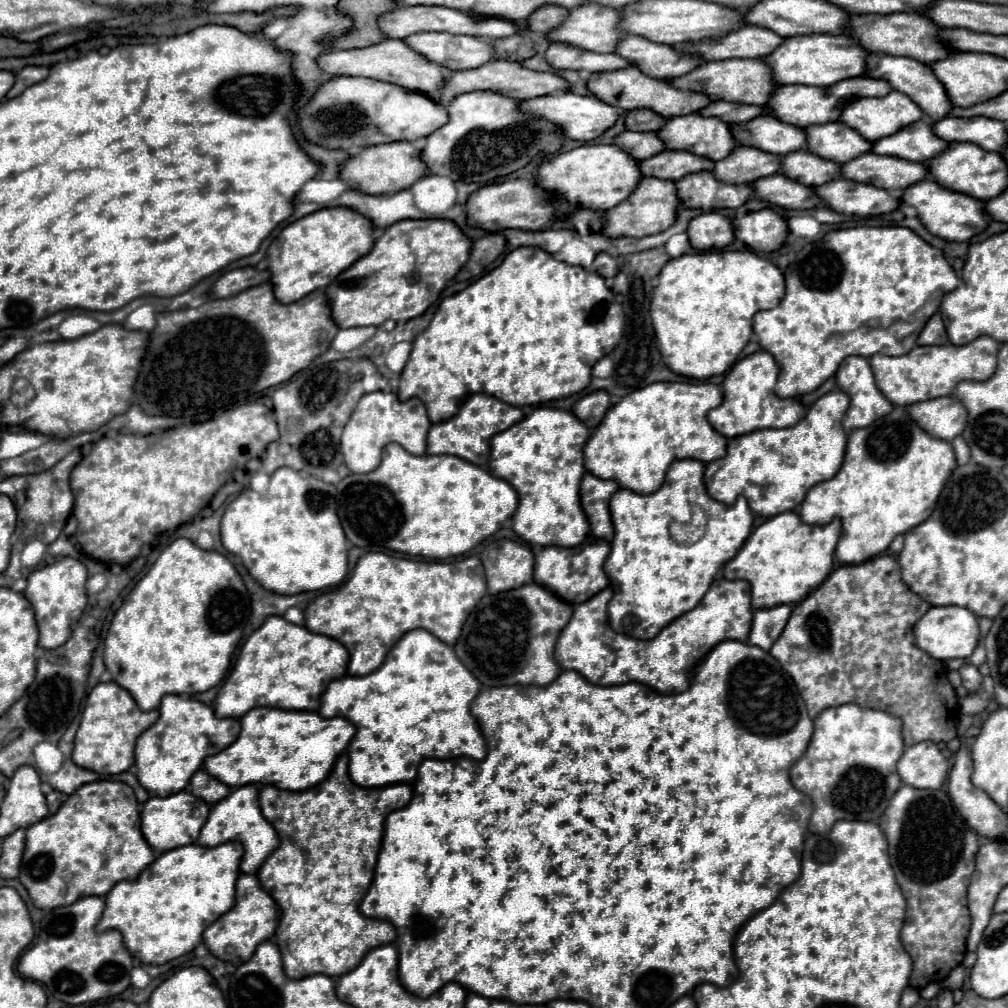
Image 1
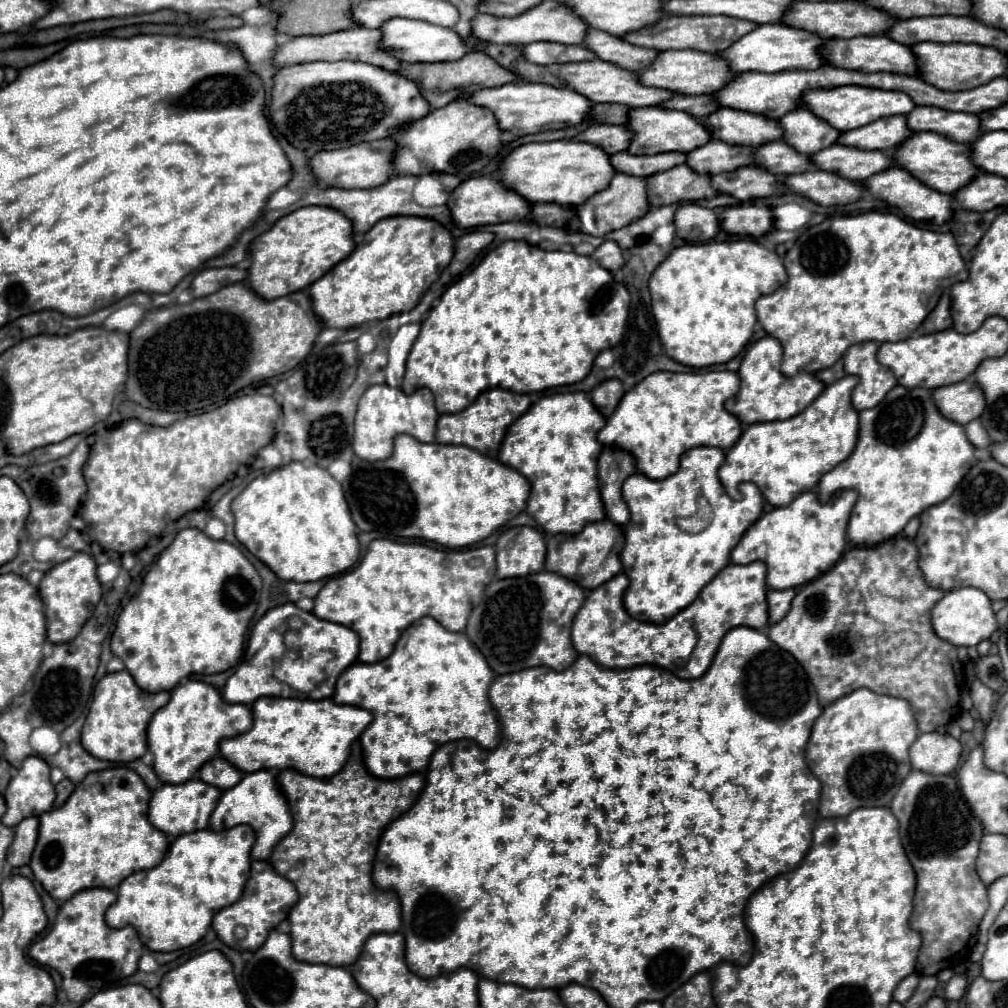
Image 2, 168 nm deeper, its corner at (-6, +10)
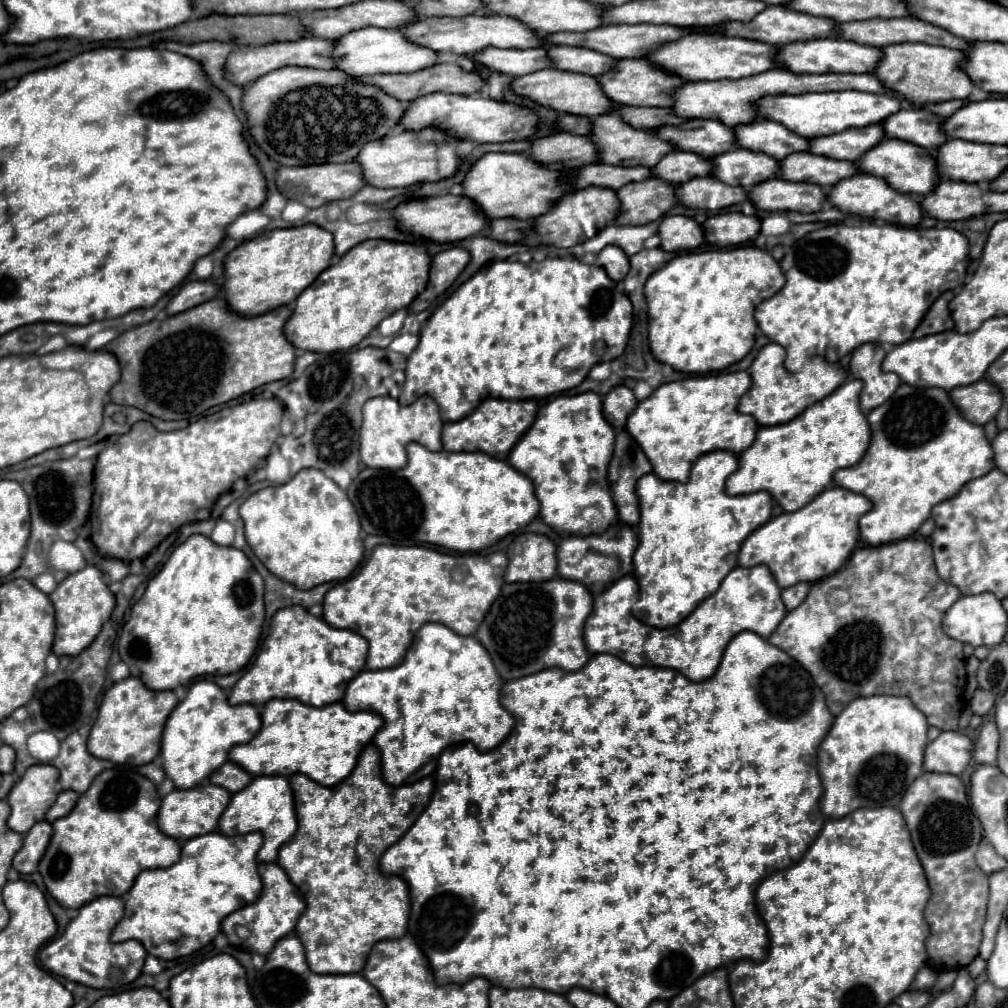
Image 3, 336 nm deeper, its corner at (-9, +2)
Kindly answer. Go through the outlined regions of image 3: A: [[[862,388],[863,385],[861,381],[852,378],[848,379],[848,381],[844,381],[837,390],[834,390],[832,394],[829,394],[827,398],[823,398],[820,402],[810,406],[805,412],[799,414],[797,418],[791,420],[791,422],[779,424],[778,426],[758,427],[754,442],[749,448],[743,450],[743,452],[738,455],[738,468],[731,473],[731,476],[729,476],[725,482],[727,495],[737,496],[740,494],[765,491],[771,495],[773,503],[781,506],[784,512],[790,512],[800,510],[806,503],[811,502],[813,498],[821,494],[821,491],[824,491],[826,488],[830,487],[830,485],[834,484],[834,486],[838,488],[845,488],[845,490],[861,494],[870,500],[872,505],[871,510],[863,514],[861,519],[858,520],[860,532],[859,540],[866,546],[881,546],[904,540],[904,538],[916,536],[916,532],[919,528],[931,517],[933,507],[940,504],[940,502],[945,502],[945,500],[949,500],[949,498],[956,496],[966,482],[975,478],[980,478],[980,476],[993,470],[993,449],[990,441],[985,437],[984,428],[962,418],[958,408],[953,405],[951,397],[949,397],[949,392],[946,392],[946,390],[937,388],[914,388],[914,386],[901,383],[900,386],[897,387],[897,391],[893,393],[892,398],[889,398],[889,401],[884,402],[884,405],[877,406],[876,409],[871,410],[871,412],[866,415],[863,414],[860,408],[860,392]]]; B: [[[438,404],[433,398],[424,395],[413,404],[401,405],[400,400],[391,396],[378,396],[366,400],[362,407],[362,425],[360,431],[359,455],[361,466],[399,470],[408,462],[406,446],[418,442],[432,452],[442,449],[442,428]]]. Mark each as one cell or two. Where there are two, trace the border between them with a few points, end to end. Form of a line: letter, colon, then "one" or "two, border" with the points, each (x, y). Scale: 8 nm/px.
A: two, border (866, 415), (870, 430), (868, 445), (860, 460), (841, 467), (832, 476), (833, 483)
B: one

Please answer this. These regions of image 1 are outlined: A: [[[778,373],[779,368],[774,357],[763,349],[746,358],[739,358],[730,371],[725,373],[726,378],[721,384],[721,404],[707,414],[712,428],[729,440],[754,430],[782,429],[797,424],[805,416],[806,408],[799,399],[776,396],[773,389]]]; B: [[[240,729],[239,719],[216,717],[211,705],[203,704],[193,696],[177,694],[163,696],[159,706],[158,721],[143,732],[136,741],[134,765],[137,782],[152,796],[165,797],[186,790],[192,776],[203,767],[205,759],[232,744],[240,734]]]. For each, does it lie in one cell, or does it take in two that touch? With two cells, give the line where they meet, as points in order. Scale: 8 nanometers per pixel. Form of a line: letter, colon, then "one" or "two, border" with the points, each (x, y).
A: one
B: one

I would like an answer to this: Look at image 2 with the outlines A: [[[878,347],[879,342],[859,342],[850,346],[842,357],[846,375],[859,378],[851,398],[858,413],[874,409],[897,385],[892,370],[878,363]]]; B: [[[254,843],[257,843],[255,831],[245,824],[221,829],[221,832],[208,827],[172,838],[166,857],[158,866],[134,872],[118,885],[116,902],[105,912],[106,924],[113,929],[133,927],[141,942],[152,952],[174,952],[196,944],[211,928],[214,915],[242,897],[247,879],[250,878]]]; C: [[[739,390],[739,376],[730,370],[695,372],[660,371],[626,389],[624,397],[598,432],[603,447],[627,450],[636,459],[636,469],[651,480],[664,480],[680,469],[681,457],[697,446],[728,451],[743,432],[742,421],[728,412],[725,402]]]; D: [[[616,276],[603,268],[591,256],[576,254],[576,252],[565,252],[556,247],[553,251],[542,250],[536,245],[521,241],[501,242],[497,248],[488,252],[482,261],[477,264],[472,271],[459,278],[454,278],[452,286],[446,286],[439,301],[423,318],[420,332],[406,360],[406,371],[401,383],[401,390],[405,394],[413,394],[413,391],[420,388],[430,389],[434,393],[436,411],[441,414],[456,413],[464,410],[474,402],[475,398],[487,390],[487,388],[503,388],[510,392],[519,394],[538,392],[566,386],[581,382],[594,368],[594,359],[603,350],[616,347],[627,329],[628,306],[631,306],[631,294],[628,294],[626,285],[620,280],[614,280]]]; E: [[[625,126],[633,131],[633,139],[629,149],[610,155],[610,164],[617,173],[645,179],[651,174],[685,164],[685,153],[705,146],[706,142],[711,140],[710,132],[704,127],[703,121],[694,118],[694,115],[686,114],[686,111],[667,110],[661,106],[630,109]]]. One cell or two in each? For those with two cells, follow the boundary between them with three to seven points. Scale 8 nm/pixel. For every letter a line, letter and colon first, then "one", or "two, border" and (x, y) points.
A: one
B: one
C: one
D: one
E: two, border (624, 151), (633, 154), (653, 154), (661, 151), (679, 151), (684, 153)

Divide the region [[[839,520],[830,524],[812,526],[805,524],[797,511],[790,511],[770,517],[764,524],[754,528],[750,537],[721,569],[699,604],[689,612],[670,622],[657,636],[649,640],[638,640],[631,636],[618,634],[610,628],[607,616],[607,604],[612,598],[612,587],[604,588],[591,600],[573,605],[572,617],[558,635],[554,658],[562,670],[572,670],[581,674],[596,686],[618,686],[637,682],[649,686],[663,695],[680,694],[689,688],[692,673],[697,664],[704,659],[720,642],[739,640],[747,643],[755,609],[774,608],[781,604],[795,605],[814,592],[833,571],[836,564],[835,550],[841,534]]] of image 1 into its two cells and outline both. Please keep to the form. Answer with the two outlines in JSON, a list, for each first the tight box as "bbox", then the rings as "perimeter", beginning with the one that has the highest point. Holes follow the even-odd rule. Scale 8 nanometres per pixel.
[{"bbox":[720,511,841,609],"perimeter":[[[797,511],[770,517],[754,528],[750,537],[720,571],[726,580],[745,580],[750,583],[753,609],[767,609],[781,604],[795,605],[814,592],[833,571],[835,550],[841,534],[839,520],[830,524],[805,524]]]},{"bbox":[554,575,754,694],"perimeter":[[[718,575],[694,609],[670,622],[649,640],[618,634],[610,628],[607,604],[612,595],[612,587],[607,587],[591,600],[573,605],[572,617],[558,635],[554,650],[554,658],[562,670],[578,672],[596,686],[637,682],[659,694],[680,694],[689,688],[697,664],[720,642],[739,640],[747,643],[749,638],[754,609],[750,583],[745,580],[726,580]]]}]

